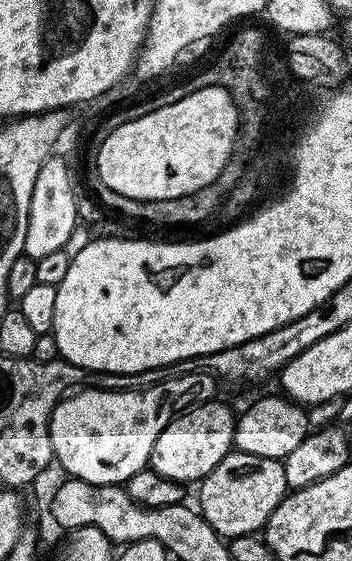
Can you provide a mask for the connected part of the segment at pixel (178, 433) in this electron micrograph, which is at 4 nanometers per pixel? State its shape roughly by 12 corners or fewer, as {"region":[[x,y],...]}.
{"region":[[219,399],[157,435],[150,468],[198,483],[232,452],[236,414]]}

